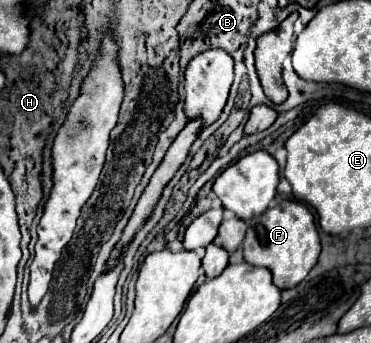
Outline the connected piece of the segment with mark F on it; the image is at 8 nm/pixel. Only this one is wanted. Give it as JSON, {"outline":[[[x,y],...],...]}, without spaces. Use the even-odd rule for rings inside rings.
{"outline":[[[283,200],[277,206],[271,206],[265,214],[247,222],[245,236],[245,262],[253,266],[265,266],[273,272],[273,282],[285,290],[297,286],[309,270],[317,264],[321,242],[315,226],[315,216],[305,202]]]}

